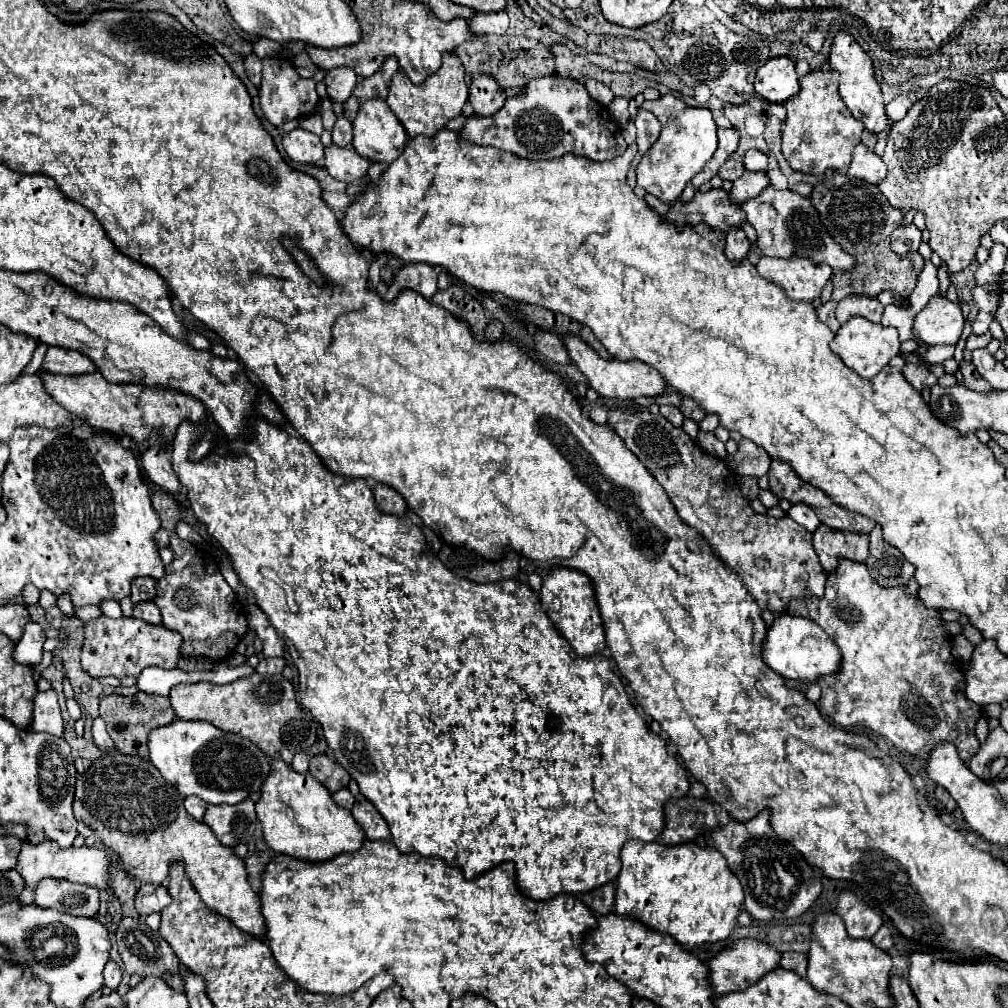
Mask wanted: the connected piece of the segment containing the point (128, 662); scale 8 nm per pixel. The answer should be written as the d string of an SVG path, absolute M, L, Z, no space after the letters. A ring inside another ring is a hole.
M101 616L97 620L85 622L85 644L81 650L81 666L91 678L105 676L139 676L147 666L159 668L177 668L181 658L181 634L173 632L165 626L153 626L137 618L107 618Z

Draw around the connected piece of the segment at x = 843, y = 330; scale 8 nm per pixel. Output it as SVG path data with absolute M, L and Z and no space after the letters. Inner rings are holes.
M851 318L847 324L843 324L831 342L833 354L837 354L847 368L851 368L861 378L873 378L877 372L881 372L893 356L899 354L899 340L895 328L885 328L881 324L873 324L865 318Z

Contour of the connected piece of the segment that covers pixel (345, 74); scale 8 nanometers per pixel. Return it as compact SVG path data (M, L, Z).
M337 68L333 72L327 72L325 76L325 86L331 102L343 104L351 96L355 84L357 84L357 74L349 68Z

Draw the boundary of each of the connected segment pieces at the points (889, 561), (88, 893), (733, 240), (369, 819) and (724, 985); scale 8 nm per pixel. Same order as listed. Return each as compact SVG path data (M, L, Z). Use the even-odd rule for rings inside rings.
M875 526L869 534L871 538L871 556L865 562L869 574L881 586L903 586L913 578L915 568L903 558L903 554L881 540L881 528Z
M41 880L35 888L35 906L55 908L71 916L93 918L99 910L99 890L69 880Z
M731 228L727 232L727 248L725 248L727 258L733 264L741 264L747 258L749 250L751 250L751 242L747 240L745 232L741 228Z
M363 794L355 796L355 806L351 812L357 824L365 830L369 840L391 840L391 832L385 818L379 816L375 806Z
M737 940L731 946L727 946L723 952L719 952L715 958L709 960L709 972L711 972L711 986L715 990L715 994L729 994L729 992L741 992L745 988L749 988L751 984L755 984L761 976L765 976L765 972L771 972L775 968L779 968L779 960L781 960L781 952L777 952L775 948L771 948L765 942L759 940Z

